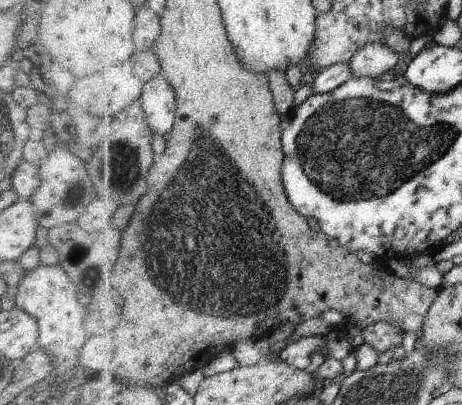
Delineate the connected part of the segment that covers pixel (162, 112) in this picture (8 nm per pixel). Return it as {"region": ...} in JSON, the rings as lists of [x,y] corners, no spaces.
{"region":[[[164,73],[147,84],[143,102],[151,129],[163,137],[171,134],[178,118],[178,97]]]}

